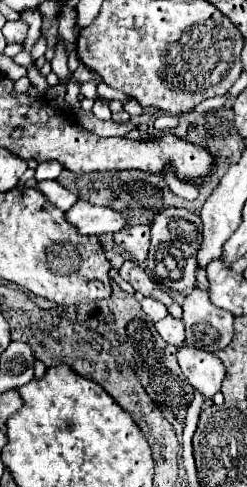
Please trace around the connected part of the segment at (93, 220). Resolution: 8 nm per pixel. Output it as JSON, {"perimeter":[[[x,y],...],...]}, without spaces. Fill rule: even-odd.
{"perimeter":[[[80,200],[66,212],[66,220],[78,228],[80,234],[114,234],[128,226],[126,216],[112,208],[92,206],[86,200]]]}

